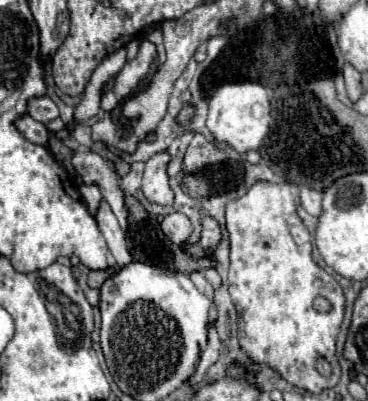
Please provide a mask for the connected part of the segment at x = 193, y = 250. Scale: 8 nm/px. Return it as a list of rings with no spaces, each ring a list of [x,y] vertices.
[[[206,217],[204,219],[204,229],[202,229],[202,239],[200,239],[200,243],[196,243],[196,245],[184,245],[184,249],[190,253],[190,255],[194,255],[194,257],[204,257],[206,253],[210,253],[210,249],[214,249],[216,245],[218,245],[218,241],[220,241],[220,227],[218,227],[218,223],[214,221],[214,219],[210,219],[210,217]]]

